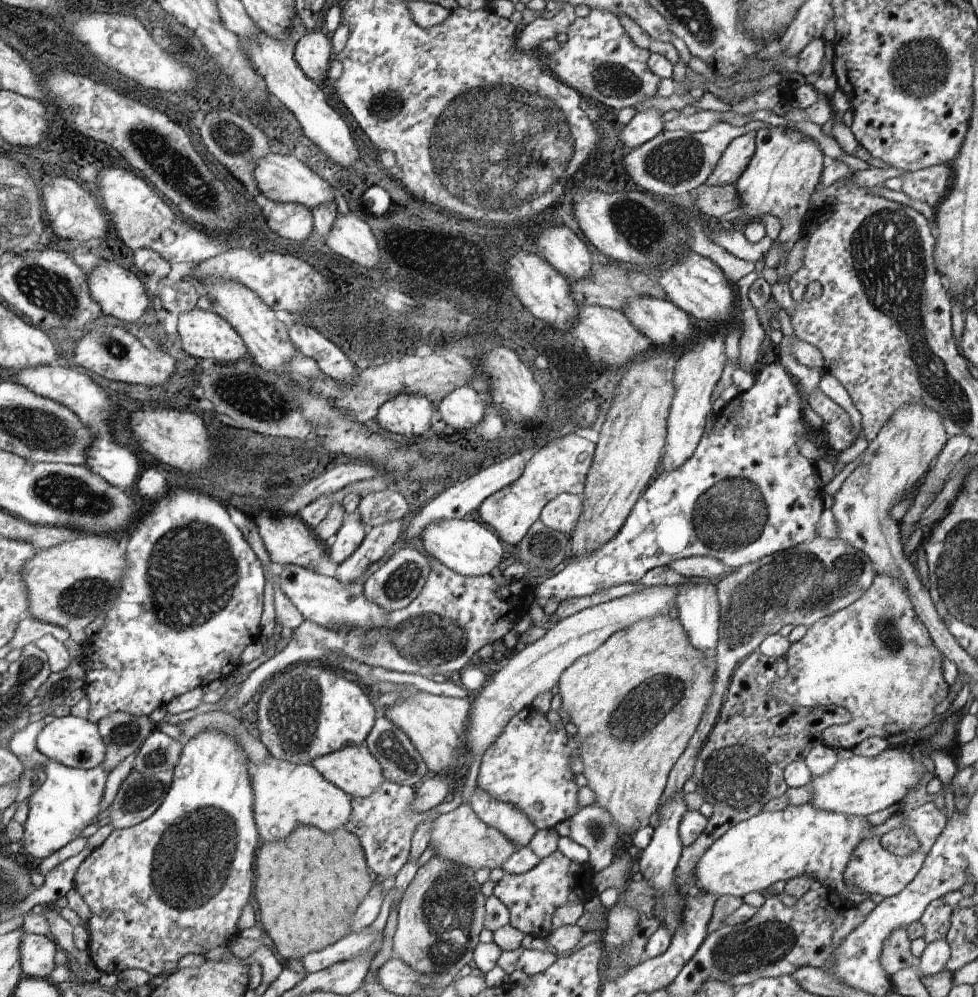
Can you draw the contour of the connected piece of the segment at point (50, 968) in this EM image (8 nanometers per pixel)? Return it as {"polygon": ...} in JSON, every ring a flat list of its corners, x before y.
{"polygon":[[27,934,21,947,24,977,49,979,56,968,54,959,57,949,52,937]]}

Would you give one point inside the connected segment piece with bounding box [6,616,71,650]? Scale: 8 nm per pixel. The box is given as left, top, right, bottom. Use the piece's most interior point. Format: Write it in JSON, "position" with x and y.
{"position":[29,630]}

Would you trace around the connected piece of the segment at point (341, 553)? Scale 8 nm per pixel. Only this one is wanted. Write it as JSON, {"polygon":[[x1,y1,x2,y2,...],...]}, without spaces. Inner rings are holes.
{"polygon":[[357,512,350,514,330,541,329,559,336,564,344,563,361,546,367,534,368,529,361,516]]}

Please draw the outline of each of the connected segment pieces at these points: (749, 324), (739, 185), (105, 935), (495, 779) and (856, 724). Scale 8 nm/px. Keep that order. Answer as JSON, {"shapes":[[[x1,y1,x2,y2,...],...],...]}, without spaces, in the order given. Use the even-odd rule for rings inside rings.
{"shapes":[[[762,271,759,273,750,272,738,281,739,288,739,305,741,310,741,327,742,336,740,337,739,347,739,362,738,366,745,371,752,371,751,366,755,364,758,357,758,349,761,347,765,339,766,332,760,326,757,316,757,310,754,310,750,300,748,300,748,290,759,276,762,276]],[[772,126,771,128,762,127,757,130,757,152,753,156,752,162,746,168,744,174,736,182,736,192,740,198,740,211,732,217,729,217,724,224,733,227,736,222,746,220,753,221,754,214,771,214,782,220,784,226,792,226,792,230,801,228,801,222,808,213,810,206,810,196,816,190,816,186,821,181,821,174,824,170,824,154,818,149,818,143,812,138,806,138,802,132,798,130,790,130,790,126]],[[205,730,196,734,184,745,181,762,174,767,174,780,172,780,170,792,166,794,160,808,155,810,150,818,135,827,114,829,114,832,98,848,95,848,90,856,86,857,76,870,73,887,78,890,92,912,92,917,87,920,89,931,87,949,92,962,102,972,119,976,125,970,138,969,147,972,151,978,172,974,172,970,176,970,178,966,178,960,186,954,205,953,217,946,227,945,232,938,239,935,236,932,236,924,244,906,252,896,252,882,254,882,252,864,254,864,254,850,258,844,258,828,255,816,257,796,254,793,249,761,243,753,242,746,236,740,238,740,237,735,232,736,228,732,218,730]],[[532,705,522,708,510,719,502,734,483,754,477,786,502,802,517,805,526,816,530,816,537,830,544,830,578,812,578,786,574,784,568,760,572,754,581,758,582,750,578,738,570,736,562,722,551,724,547,714,538,712]],[[886,572,877,574,872,586,854,604,810,625,800,640,791,643,784,659,790,662,788,674,770,686,770,694,778,702,786,702,790,706,834,704,848,710,848,724,832,726,822,734,822,742,834,749,853,749,870,736,887,739,902,732,918,732,931,724,936,715,935,706,948,694,949,685,942,672,944,654,930,638,904,582]]]}

